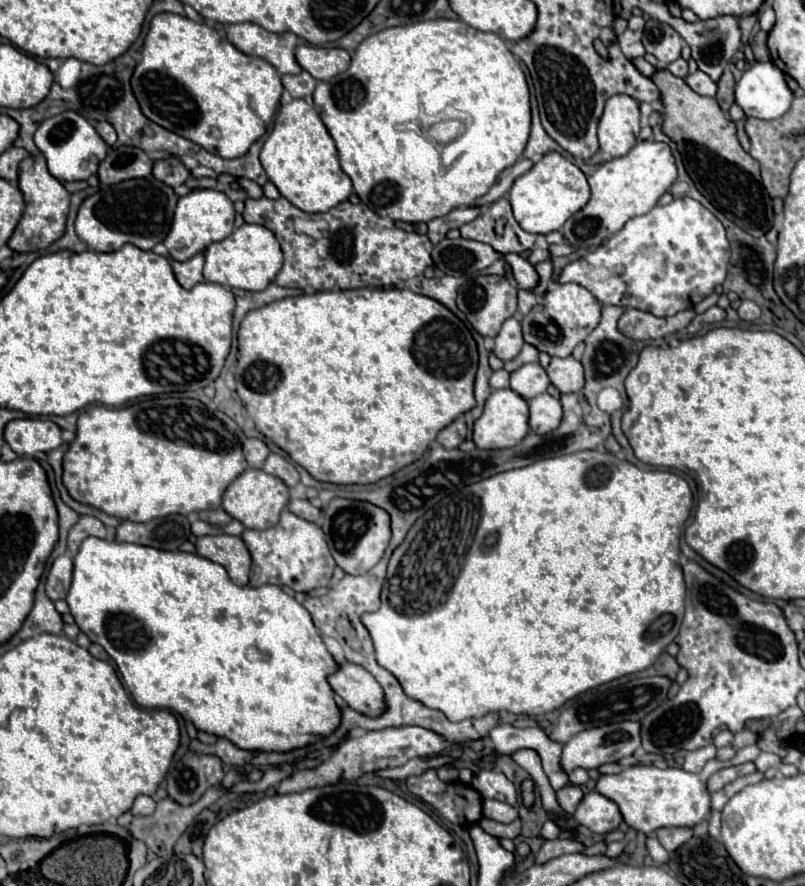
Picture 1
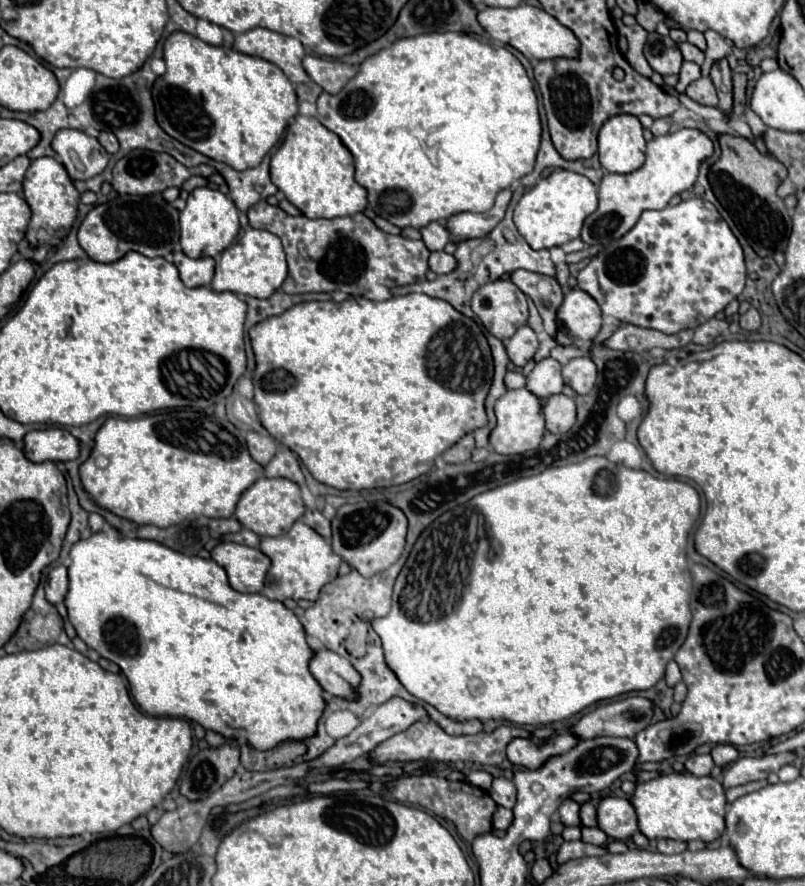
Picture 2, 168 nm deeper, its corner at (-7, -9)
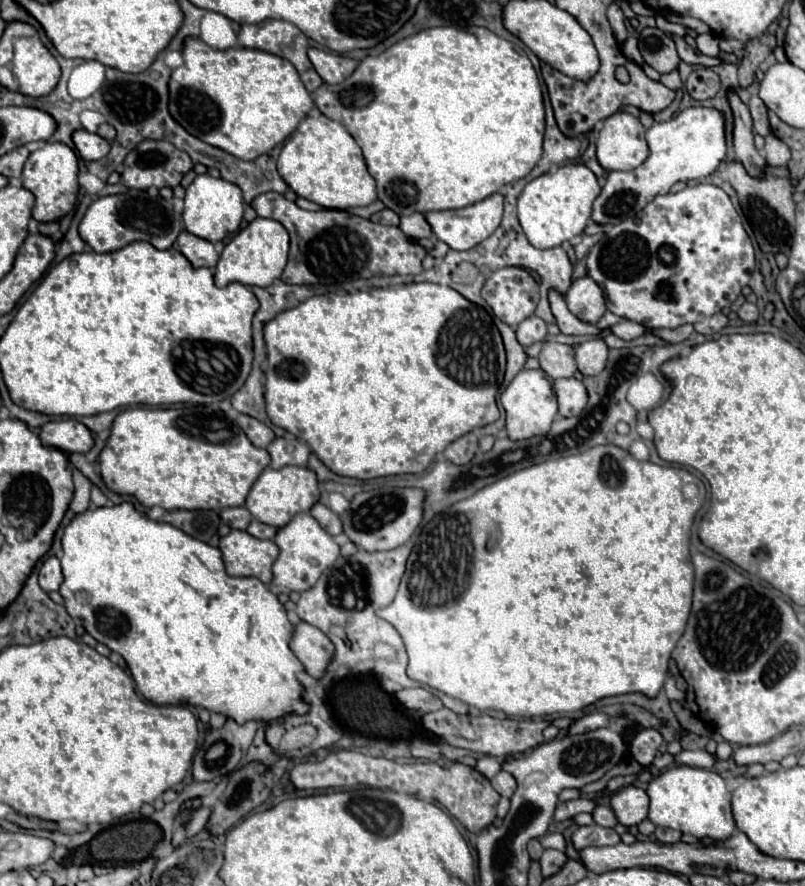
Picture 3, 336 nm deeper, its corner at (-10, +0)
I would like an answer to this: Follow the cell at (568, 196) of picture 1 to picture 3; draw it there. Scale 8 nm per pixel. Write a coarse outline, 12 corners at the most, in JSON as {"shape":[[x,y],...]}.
{"shape":[[585,165],[529,181],[517,201],[529,243],[583,233],[601,187]]}

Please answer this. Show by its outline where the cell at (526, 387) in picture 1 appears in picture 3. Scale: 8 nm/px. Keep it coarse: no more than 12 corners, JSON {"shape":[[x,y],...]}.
{"shape":[[543,343],[541,369],[549,379],[577,371],[575,349],[563,343]]}

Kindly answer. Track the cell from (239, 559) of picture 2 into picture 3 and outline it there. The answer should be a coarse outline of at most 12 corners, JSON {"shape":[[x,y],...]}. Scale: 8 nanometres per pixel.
{"shape":[[233,529],[219,549],[229,575],[271,583],[273,541]]}

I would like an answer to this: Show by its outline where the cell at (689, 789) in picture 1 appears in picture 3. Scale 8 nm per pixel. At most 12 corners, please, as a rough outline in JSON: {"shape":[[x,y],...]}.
{"shape":[[673,765],[649,783],[649,819],[697,839],[737,829],[713,771]]}

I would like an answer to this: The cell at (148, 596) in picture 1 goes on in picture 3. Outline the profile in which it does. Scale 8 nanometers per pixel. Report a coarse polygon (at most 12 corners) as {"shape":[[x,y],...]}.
{"shape":[[133,503],[61,537],[65,609],[155,705],[305,713],[285,607]]}

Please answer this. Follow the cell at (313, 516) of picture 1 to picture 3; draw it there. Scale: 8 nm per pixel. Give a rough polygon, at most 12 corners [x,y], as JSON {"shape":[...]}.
{"shape":[[323,503],[311,515],[331,537],[343,533],[341,519]]}

